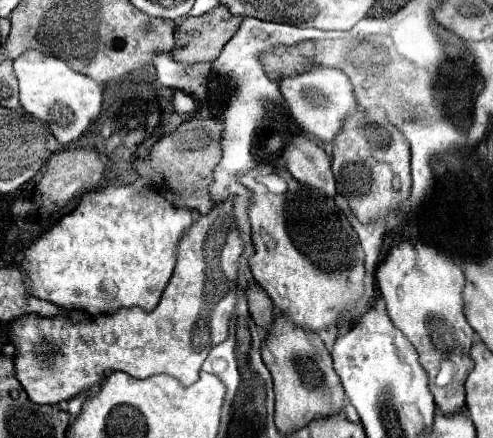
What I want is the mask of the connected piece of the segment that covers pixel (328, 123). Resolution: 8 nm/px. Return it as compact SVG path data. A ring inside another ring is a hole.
M312 66L302 74L282 78L278 84L294 122L322 142L332 142L342 126L342 120L356 110L356 98L352 102L352 84L348 76L336 68Z

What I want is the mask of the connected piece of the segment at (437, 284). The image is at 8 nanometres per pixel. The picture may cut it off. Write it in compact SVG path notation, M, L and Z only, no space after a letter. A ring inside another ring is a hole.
M402 240L400 244L390 246L386 258L378 264L376 284L386 302L392 324L412 342L420 354L420 364L430 376L430 392L436 406L444 414L460 412L464 406L464 390L456 388L454 384L436 386L436 376L440 372L442 360L456 362L456 366L464 362L468 348L474 342L474 332L464 318L462 268L452 262L450 256L438 252L428 244Z

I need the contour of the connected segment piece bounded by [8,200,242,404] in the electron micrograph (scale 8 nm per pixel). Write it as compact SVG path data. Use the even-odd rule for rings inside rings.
M232 200L216 204L206 216L200 216L182 236L176 248L176 266L168 286L162 292L158 306L152 312L142 312L140 308L116 310L108 314L90 316L86 320L74 322L66 316L34 316L26 314L8 324L10 342L16 348L14 372L28 398L36 404L58 404L74 398L78 392L98 384L106 374L120 370L134 378L150 378L152 374L170 374L178 378L184 386L198 380L198 372L208 352L228 336L228 320L234 314L236 304L236 260L242 254L242 240L236 230L232 216ZM222 248L232 248L232 268L220 262Z

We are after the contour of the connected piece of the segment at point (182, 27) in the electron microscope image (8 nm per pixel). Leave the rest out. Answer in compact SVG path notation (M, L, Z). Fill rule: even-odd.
M216 6L212 12L204 14L204 16L198 16L198 18L180 18L176 22L176 30L174 30L174 36L176 36L176 50L172 50L172 60L182 64L182 66L194 66L194 64L206 64L206 62L212 62L218 58L218 54L222 52L222 46L234 36L236 28L240 26L240 16L232 16L228 12L226 6Z

